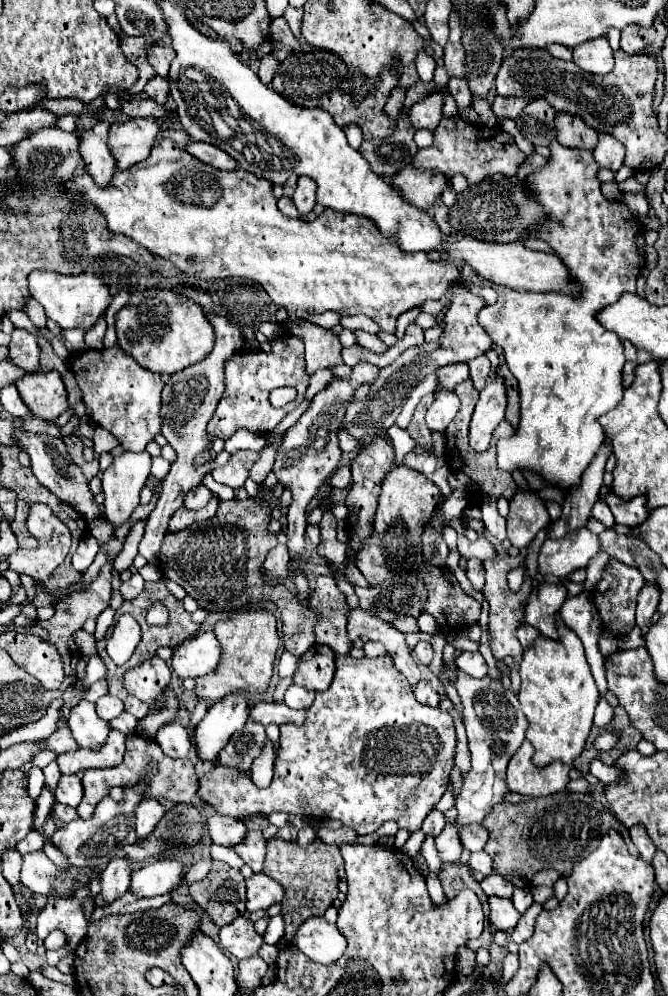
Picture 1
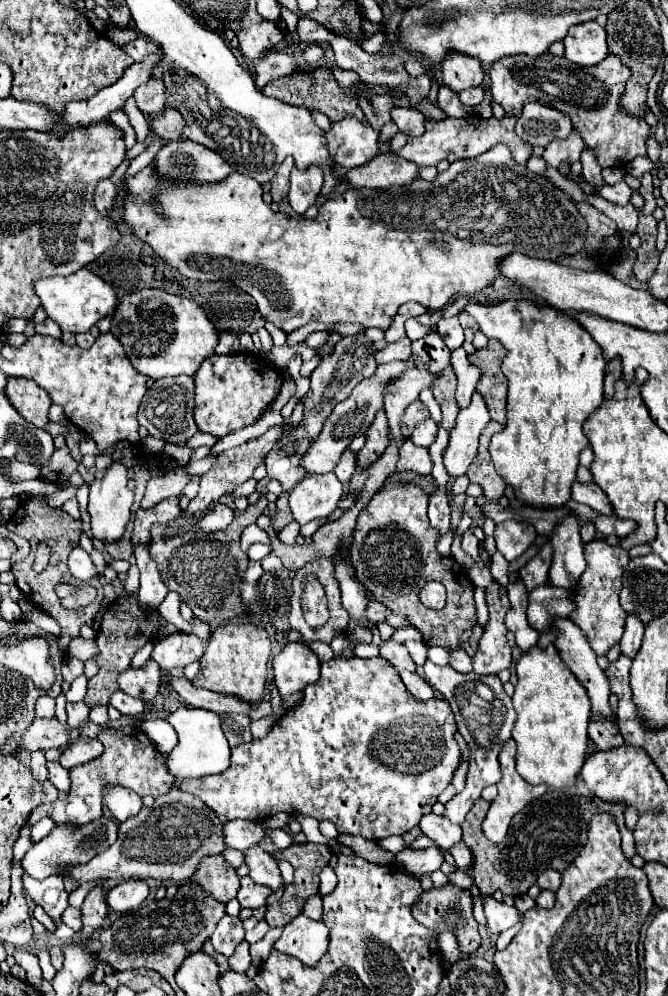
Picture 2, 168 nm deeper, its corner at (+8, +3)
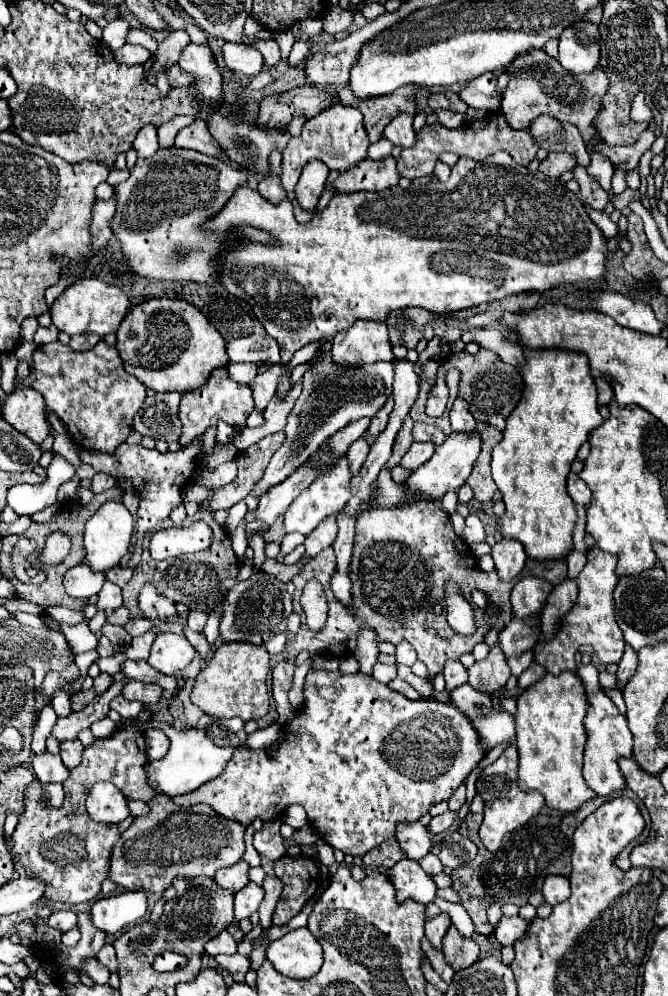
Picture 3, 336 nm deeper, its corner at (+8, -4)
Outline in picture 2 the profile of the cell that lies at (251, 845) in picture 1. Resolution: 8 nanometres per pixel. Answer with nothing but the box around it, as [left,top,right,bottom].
[247,846,283,892]

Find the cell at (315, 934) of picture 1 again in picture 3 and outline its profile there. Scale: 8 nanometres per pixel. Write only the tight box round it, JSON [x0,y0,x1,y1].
[267,927,323,979]

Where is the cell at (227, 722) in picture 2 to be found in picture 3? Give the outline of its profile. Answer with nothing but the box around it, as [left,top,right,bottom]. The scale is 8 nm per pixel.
[195,715,247,747]

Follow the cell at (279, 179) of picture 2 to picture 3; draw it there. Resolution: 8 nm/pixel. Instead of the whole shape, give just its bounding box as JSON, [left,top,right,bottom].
[281,103,369,193]

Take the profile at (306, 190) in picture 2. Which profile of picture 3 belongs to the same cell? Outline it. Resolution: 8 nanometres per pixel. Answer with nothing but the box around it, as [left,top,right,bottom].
[295,159,329,211]

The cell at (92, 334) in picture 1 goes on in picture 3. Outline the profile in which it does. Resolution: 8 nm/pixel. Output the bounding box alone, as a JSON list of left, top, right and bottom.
[69,335,101,351]

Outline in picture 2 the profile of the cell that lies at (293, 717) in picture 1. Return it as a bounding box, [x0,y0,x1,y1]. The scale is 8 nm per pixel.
[169,676,251,714]

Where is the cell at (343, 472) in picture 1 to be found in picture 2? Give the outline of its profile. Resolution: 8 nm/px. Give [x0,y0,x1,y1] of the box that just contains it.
[335,448,357,484]

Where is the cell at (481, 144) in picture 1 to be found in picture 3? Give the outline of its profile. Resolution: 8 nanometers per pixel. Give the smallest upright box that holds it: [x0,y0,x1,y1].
[397,113,537,179]

